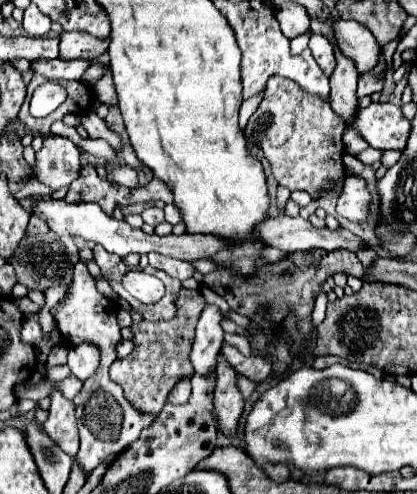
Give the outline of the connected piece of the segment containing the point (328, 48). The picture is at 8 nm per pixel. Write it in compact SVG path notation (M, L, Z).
M312 33L308 47L310 47L316 63L318 63L320 69L324 71L324 75L326 75L326 77L332 77L332 69L336 67L336 57L334 57L334 49L332 49L332 45L328 43L328 39L322 37L322 35L314 35L314 33Z

